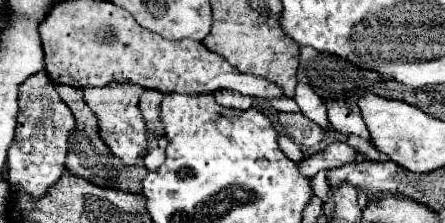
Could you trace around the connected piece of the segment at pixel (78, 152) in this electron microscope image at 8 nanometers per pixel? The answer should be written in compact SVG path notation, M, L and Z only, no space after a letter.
M56 84L56 92L64 100L64 104L72 110L72 116L76 120L76 130L72 132L72 138L68 138L70 142L68 142L68 162L66 162L66 168L70 172L74 172L76 176L80 176L80 178L84 178L84 180L88 180L88 182L92 182L96 186L140 194L142 192L142 178L148 172L146 166L144 166L144 160L140 158L136 166L124 166L116 156L112 156L108 146L98 136L98 120L96 120L94 112L86 106L80 88Z

